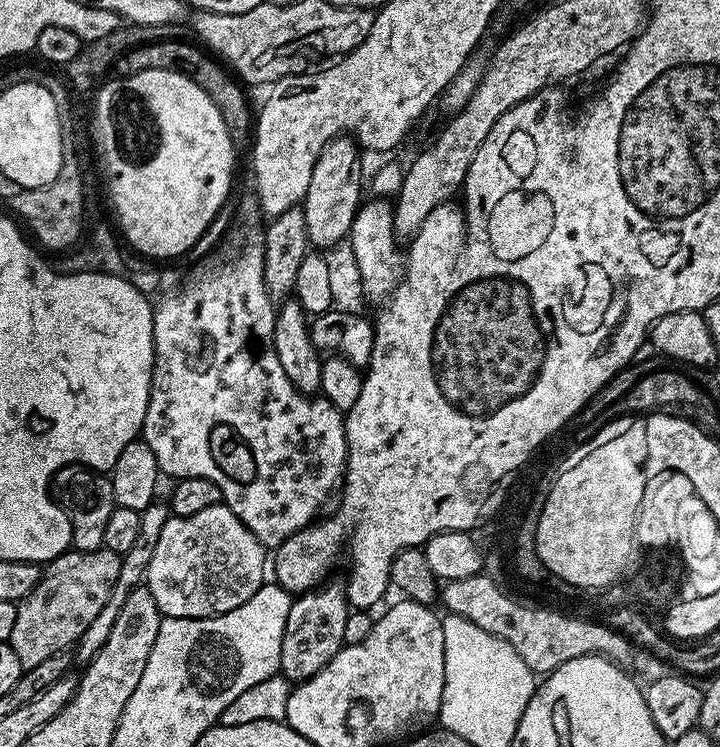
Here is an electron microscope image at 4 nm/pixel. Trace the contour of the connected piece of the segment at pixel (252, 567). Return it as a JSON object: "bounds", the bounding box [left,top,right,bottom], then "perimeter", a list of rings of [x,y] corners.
{"bounds":[146,502,265,619],"perimeter":[[[221,502],[199,514],[172,516],[162,526],[154,558],[148,563],[146,586],[161,617],[206,619],[224,615],[254,597],[265,583],[264,555],[264,545]]]}

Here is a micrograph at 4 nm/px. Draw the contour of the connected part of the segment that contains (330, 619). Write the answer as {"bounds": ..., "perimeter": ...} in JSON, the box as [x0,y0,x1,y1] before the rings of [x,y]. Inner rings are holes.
{"bounds":[280,584,350,682],"perimeter":[[[336,584],[315,588],[293,599],[289,617],[285,619],[280,672],[289,682],[303,682],[317,676],[331,662],[332,657],[345,647],[343,634],[350,613],[347,591]]]}

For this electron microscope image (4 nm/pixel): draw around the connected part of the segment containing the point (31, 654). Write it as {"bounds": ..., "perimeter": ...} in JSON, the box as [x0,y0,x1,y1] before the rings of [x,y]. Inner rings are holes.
{"bounds":[10,547,121,669],"perimeter":[[[102,547],[93,552],[69,550],[47,561],[38,586],[16,605],[18,618],[10,643],[21,669],[38,666],[38,662],[46,662],[46,658],[71,649],[79,641],[90,622],[98,618],[98,610],[106,606],[120,573],[121,559],[121,553]]]}

